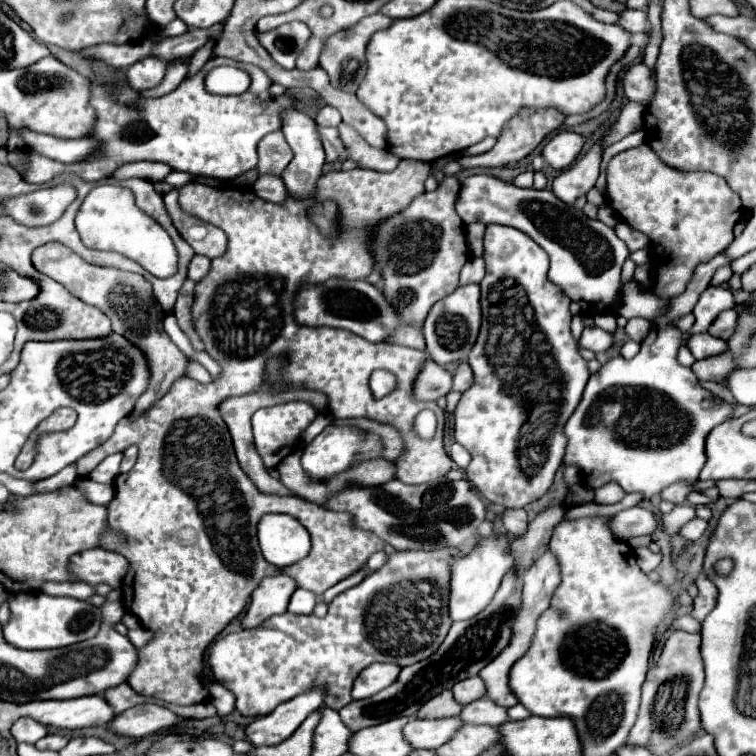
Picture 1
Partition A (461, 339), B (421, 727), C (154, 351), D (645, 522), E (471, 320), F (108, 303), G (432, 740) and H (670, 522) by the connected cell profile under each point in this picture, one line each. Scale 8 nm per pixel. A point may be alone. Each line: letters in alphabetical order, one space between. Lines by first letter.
A E
B G
C F
D
H

